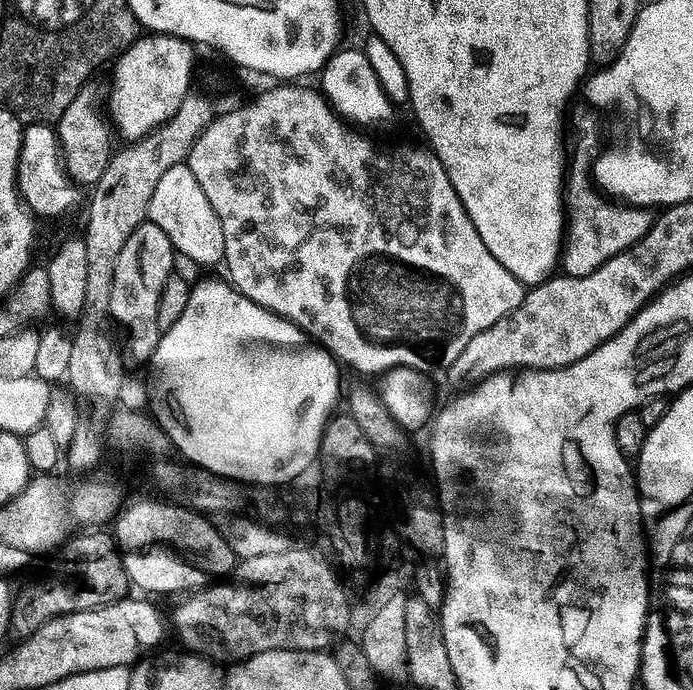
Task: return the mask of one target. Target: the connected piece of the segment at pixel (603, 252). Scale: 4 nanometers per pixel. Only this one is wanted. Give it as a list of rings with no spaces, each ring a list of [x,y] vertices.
[[[572,168],[565,177],[565,211],[566,243],[562,248],[562,272],[574,278],[586,278],[594,274],[606,266],[610,258],[618,258],[618,254],[633,248],[639,240],[646,238],[654,223],[653,213],[649,209],[621,206],[609,202],[595,189],[584,190],[582,178]]]

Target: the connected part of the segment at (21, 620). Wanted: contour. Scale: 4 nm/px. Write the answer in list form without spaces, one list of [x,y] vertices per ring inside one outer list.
[[[102,530],[92,535],[73,537],[61,551],[62,558],[56,568],[50,590],[39,595],[26,594],[13,601],[12,616],[9,620],[9,641],[21,645],[38,630],[56,617],[72,613],[84,613],[100,609],[125,599],[132,588],[126,574],[124,557],[116,547],[115,537]]]

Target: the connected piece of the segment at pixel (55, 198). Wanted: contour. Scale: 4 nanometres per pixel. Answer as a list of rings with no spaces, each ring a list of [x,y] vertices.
[[[31,124],[24,131],[23,144],[19,160],[20,195],[21,199],[33,212],[33,215],[42,220],[43,218],[56,218],[76,207],[82,198],[81,189],[71,180],[63,164],[57,131],[51,125]]]

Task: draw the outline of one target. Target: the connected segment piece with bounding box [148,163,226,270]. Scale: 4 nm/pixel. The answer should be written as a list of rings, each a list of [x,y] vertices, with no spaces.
[[[187,163],[174,166],[162,182],[158,182],[158,190],[154,190],[154,198],[150,198],[148,220],[156,224],[166,233],[166,238],[176,247],[177,253],[190,262],[208,270],[215,264],[224,264],[226,254],[226,234],[222,234],[222,222],[218,214],[214,214],[214,206],[210,206],[210,198],[206,198],[198,178],[188,169]]]

